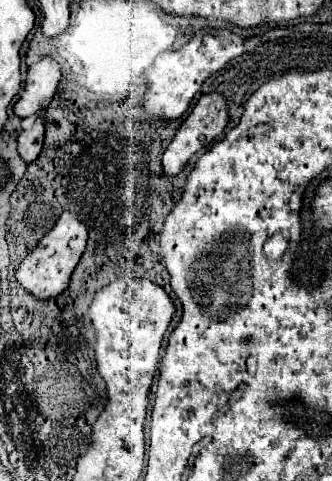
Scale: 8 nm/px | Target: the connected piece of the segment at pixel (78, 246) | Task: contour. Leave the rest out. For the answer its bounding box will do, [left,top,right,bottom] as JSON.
[16,212,88,300]

